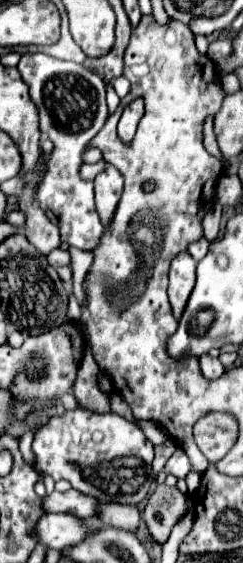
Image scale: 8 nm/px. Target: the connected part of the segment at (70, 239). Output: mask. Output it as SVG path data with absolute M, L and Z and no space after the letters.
M45 53L23 55L17 69L29 87L33 103L39 109L39 129L53 143L53 151L45 161L43 177L35 189L35 199L39 201L39 207L47 219L59 225L61 241L83 251L93 251L103 235L103 225L95 209L93 181L83 181L79 171L83 165L83 153L109 117L105 83L87 67L53 59Z

